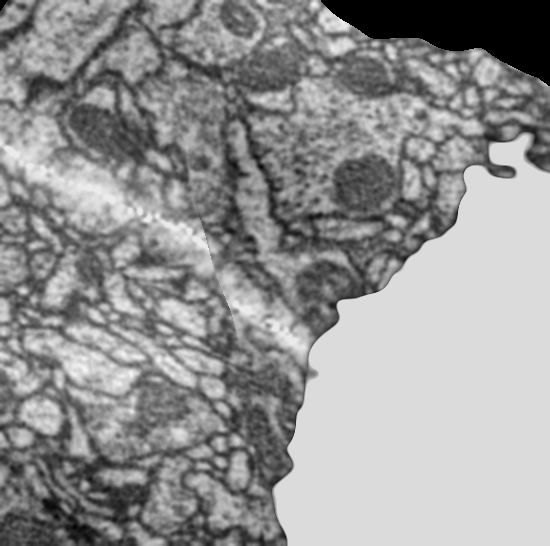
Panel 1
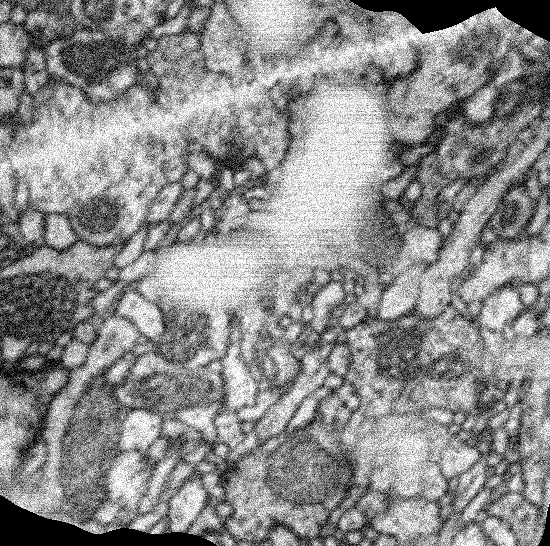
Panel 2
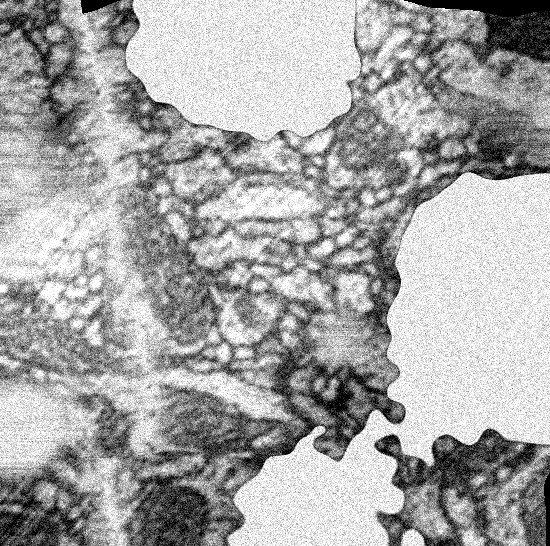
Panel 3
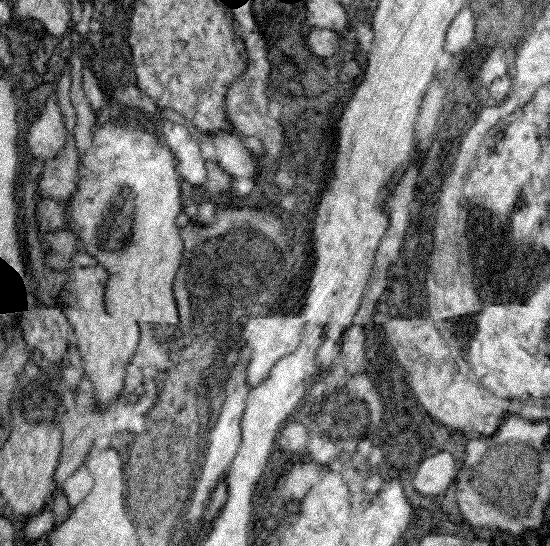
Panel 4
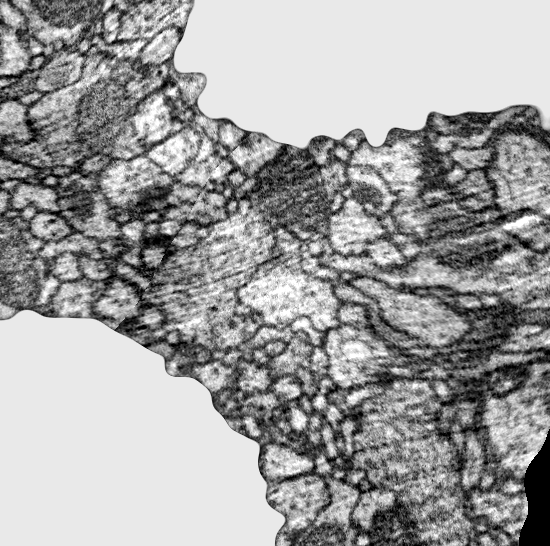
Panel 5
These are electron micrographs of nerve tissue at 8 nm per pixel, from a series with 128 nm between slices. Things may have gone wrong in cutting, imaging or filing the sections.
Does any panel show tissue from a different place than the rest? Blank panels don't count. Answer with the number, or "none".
4

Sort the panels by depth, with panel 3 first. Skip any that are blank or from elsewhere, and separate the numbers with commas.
3, 1, 2, 5

